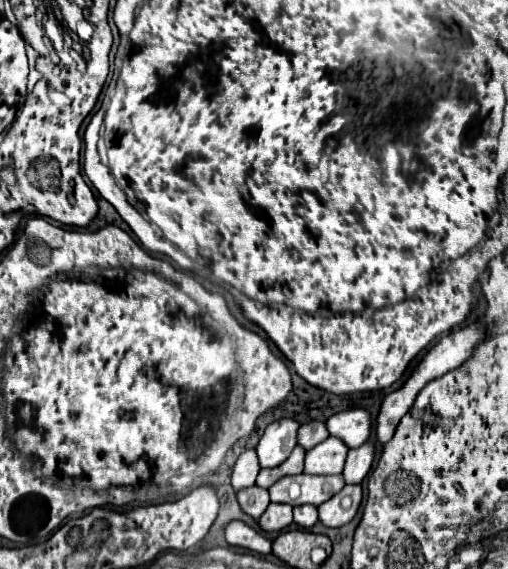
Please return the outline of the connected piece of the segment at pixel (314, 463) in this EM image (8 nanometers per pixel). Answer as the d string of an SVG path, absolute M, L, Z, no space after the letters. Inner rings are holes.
M337 437L325 439L325 443L313 447L305 455L305 473L309 475L337 475L343 471L347 447Z

